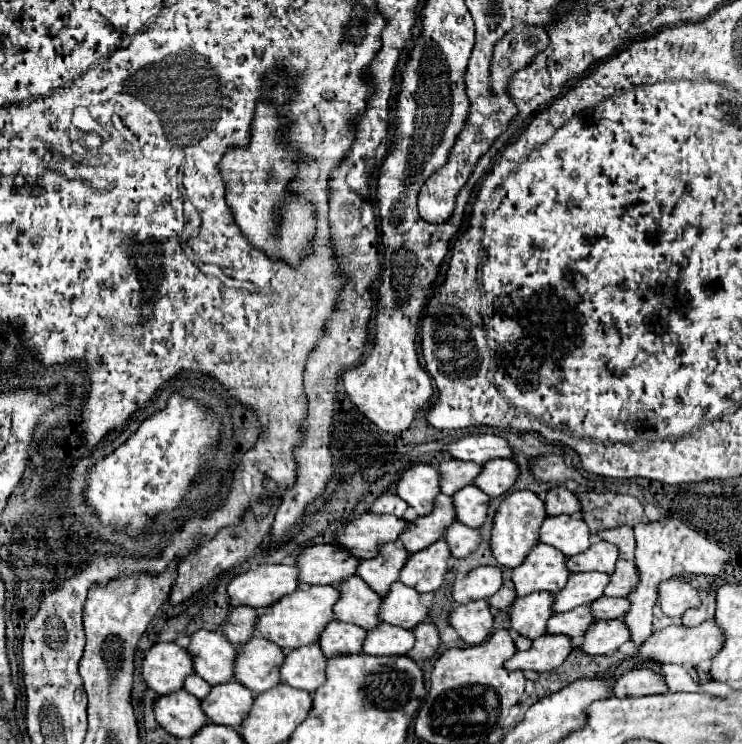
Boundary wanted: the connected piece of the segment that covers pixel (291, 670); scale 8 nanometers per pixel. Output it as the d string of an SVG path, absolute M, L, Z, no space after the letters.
M318 645L288 651L280 675L282 683L314 693L326 681L326 655Z

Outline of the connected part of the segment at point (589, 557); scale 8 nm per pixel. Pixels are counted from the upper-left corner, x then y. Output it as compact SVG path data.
M594 541L590 549L586 549L580 555L574 555L566 561L568 569L572 573L578 571L604 571L608 575L614 573L618 561L618 547L606 541Z

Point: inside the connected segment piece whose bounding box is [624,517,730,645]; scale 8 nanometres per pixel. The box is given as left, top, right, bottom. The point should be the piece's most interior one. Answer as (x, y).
(666, 549)

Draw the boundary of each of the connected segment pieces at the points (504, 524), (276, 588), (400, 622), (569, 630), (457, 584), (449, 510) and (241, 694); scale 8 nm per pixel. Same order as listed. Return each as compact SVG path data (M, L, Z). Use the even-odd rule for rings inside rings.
M512 491L508 495L504 495L504 499L498 505L496 517L494 517L494 531L492 531L492 553L496 557L496 561L502 567L520 567L524 563L524 559L528 557L528 553L532 551L532 547L540 541L538 533L540 527L546 519L546 507L544 501L532 493L532 491Z
M260 565L256 571L246 571L230 581L230 603L268 609L298 589L298 575L298 567Z
M402 583L390 587L390 595L382 599L382 621L402 629L416 629L430 617L430 609L420 603L420 593Z
M582 605L582 607L576 607L574 611L554 613L548 619L548 633L568 635L574 639L574 637L582 637L590 629L592 623L596 623L596 619L592 615L592 607Z
M478 567L466 577L454 581L452 597L456 603L468 603L476 599L490 599L502 587L502 569L500 567Z
M440 493L438 499L434 501L434 511L430 515L418 517L414 521L414 527L410 527L410 531L402 533L402 543L408 551L416 553L422 551L424 547L430 547L434 541L442 539L446 531L446 527L450 527L456 521L454 515L454 501L452 497Z
M228 681L212 687L210 695L202 701L202 709L212 723L240 727L248 717L254 695L238 681Z

